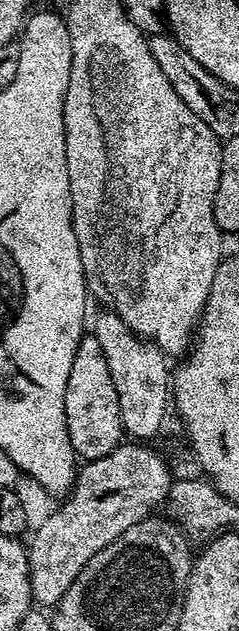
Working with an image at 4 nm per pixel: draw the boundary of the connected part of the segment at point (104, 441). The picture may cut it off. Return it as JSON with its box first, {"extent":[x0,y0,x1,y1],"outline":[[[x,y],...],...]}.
{"extent":[66,336,125,460],"outline":[[[85,336],[74,352],[74,365],[70,367],[70,380],[66,380],[66,428],[70,432],[70,444],[81,459],[91,460],[106,456],[115,446],[121,445],[125,437],[122,416],[118,408],[118,392],[114,392],[114,380],[110,380],[110,364],[106,364],[106,355],[102,344],[95,336]]]}

